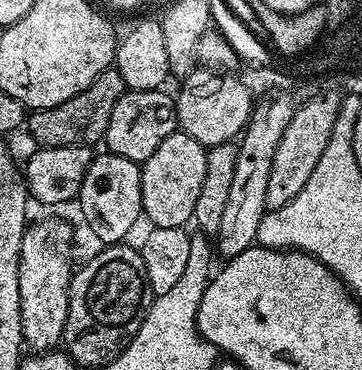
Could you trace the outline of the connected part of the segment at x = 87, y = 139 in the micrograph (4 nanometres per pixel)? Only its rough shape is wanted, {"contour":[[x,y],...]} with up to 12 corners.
{"contour":[[115,69],[32,112],[38,148],[93,147],[126,91]]}

